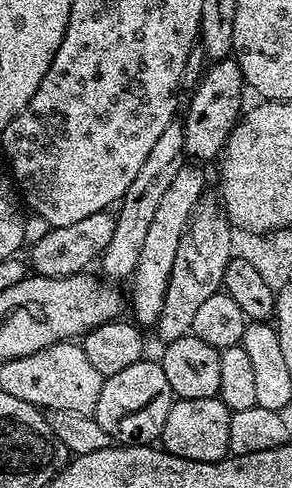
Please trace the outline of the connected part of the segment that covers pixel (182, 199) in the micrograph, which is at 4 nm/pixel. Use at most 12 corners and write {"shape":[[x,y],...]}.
{"shape":[[183,165],[152,217],[128,291],[133,322],[157,324],[180,237],[206,175]]}

